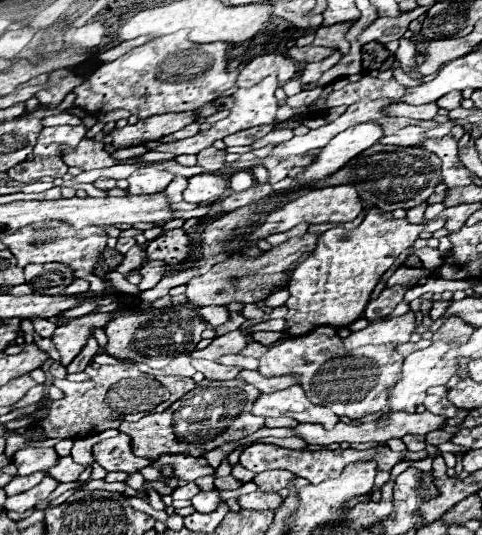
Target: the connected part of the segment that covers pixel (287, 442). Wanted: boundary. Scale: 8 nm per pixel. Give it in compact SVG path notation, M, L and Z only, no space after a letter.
M297 436L287 437L287 438L277 438L277 437L265 437L257 441L258 443L270 443L275 444L280 447L292 450L301 450L307 446L307 443Z

